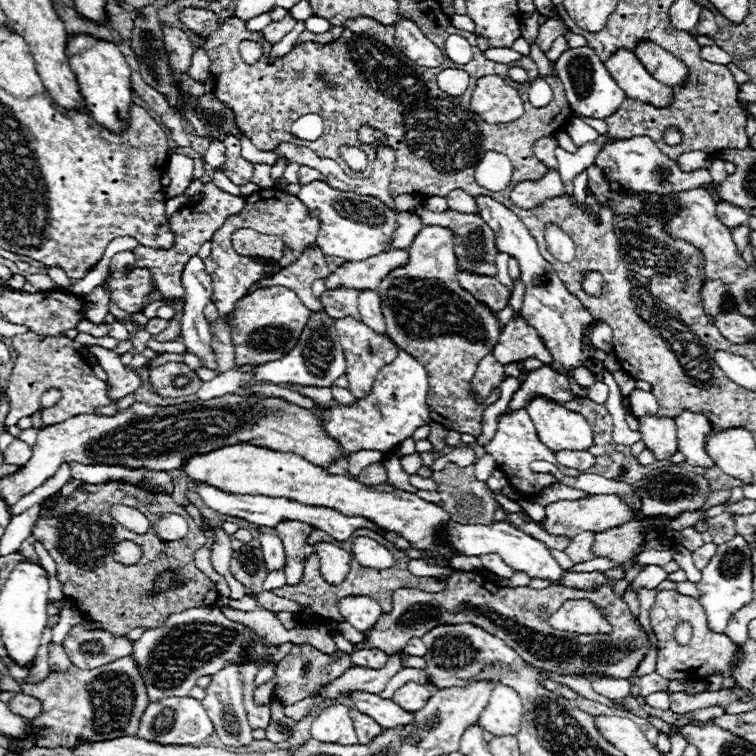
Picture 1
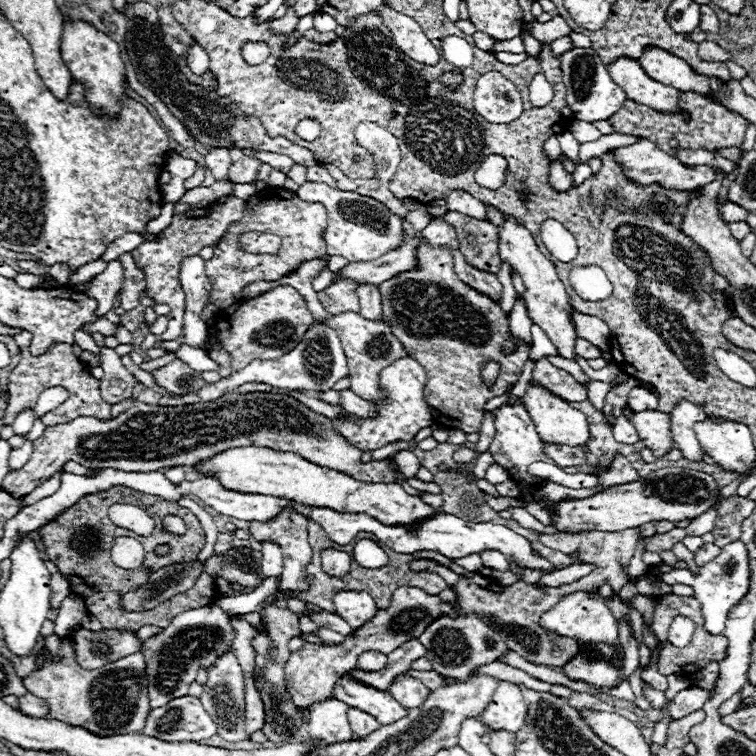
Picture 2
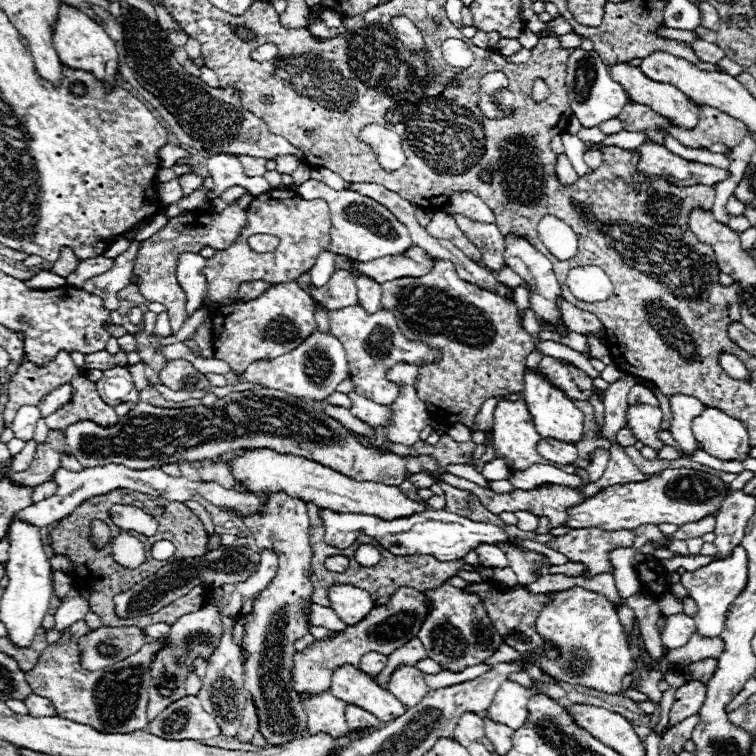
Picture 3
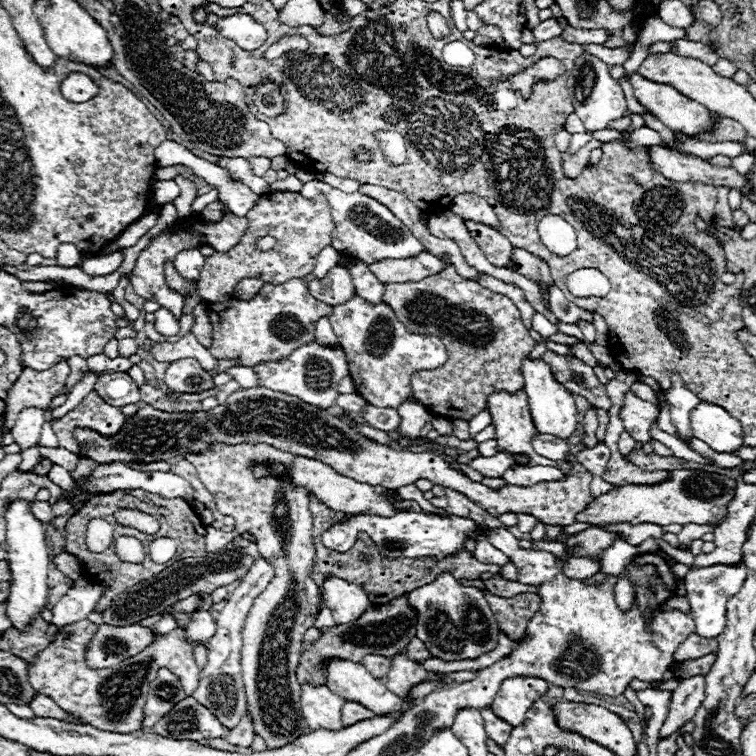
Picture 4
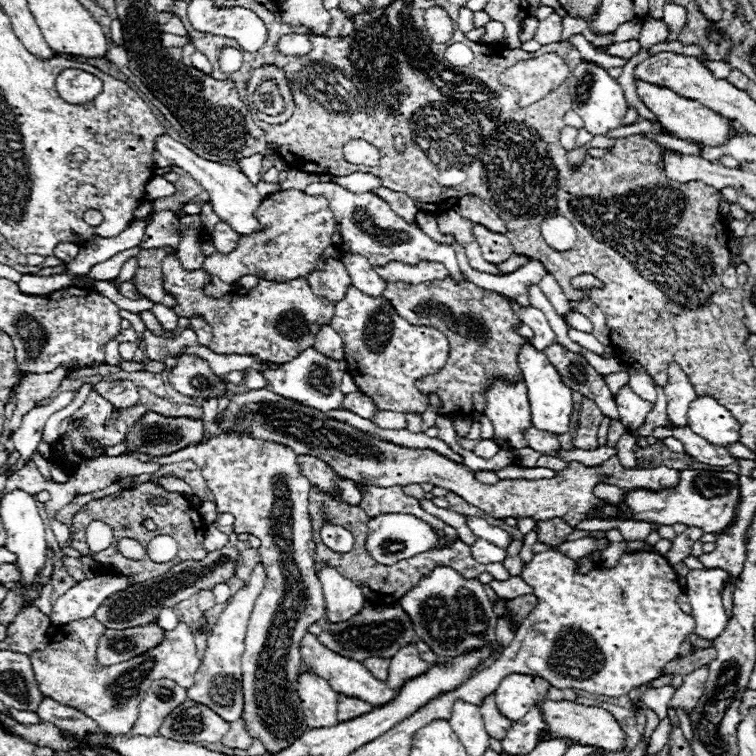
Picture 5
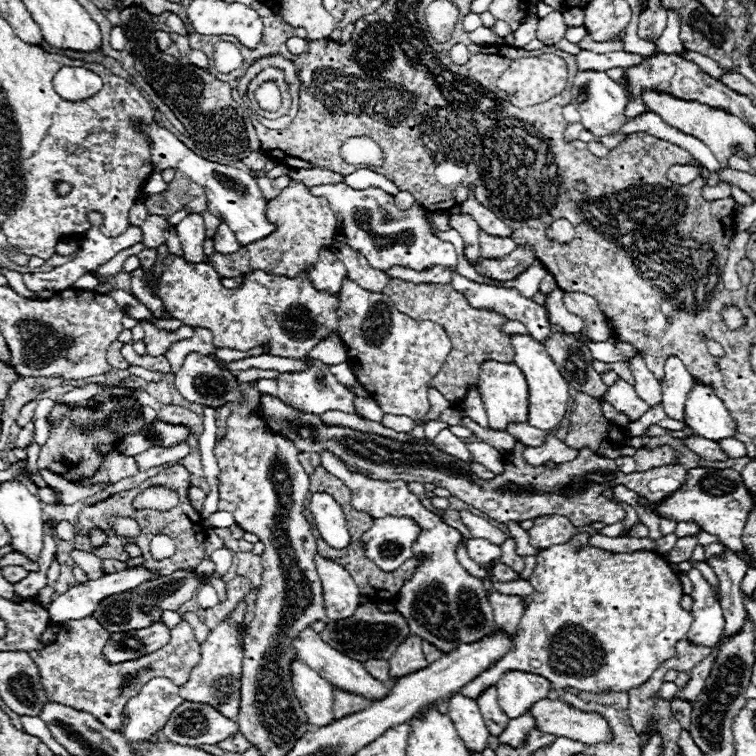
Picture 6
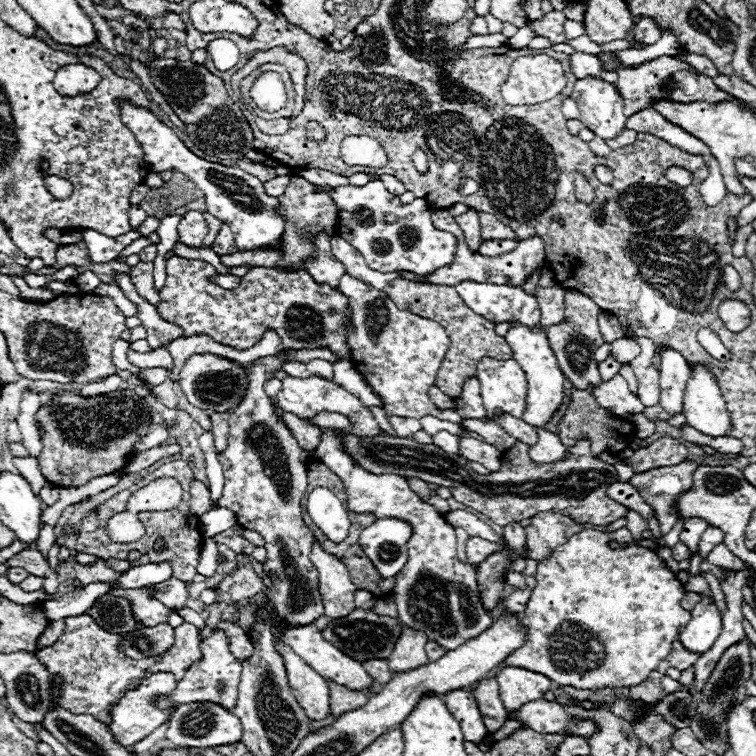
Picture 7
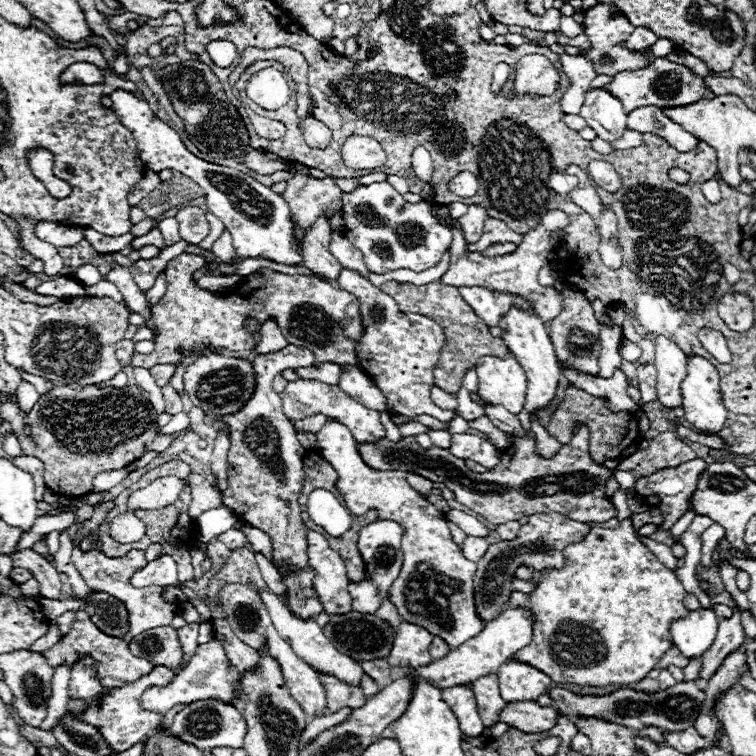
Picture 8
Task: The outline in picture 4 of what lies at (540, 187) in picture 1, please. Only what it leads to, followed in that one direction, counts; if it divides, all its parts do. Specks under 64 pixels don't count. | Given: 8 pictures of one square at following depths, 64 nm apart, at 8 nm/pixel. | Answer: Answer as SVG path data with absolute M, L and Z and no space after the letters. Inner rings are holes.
M590 140L590 142L588 142L584 148L580 148L574 156L570 156L568 152L564 152L564 154L562 154L562 170L564 170L564 176L566 176L566 178L578 178L580 172L584 170L584 166L586 166L586 160L588 160L590 150L600 148L600 146L602 146L600 140Z

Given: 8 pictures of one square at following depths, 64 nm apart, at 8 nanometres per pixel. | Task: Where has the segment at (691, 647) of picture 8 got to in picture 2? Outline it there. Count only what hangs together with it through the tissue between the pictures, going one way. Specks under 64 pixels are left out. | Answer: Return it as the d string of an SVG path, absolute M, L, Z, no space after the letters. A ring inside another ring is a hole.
M740 540L730 542L728 546L722 548L722 552L712 562L708 562L704 568L698 570L698 576L692 576L684 568L676 568L672 572L666 572L662 576L662 582L666 582L666 584L690 584L694 588L696 600L702 606L704 628L710 634L722 634L730 610L748 594L748 588L750 588L750 564L748 564L746 544Z

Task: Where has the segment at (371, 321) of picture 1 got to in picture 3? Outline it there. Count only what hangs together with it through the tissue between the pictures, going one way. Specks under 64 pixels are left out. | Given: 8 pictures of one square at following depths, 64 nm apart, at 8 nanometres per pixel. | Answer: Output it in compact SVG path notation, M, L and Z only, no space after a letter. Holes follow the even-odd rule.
M358 272L354 274L356 278L356 290L358 290L358 302L364 304L364 310L368 310L368 314L374 314L376 310L382 308L380 298L382 298L382 288L380 284L372 282L366 276L360 276Z

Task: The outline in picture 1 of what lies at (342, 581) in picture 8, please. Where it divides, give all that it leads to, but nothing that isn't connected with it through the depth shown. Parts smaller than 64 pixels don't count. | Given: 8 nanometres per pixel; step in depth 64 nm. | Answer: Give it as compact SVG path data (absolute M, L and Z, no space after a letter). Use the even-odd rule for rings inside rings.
M368 596L342 598L338 602L338 608L340 608L340 614L346 618L346 622L360 632L372 630L372 626L376 626L378 618L384 614L380 604Z

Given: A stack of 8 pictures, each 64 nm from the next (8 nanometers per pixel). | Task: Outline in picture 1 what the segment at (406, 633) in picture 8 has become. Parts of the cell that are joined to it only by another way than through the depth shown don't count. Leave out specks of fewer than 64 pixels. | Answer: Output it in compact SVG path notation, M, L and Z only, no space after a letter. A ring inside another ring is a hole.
M406 682L402 688L398 688L398 690L394 692L392 700L394 700L400 708L404 708L404 710L408 710L408 712L416 712L416 710L420 710L420 708L428 702L430 696L432 696L432 692L430 692L426 686L416 684L416 682Z

